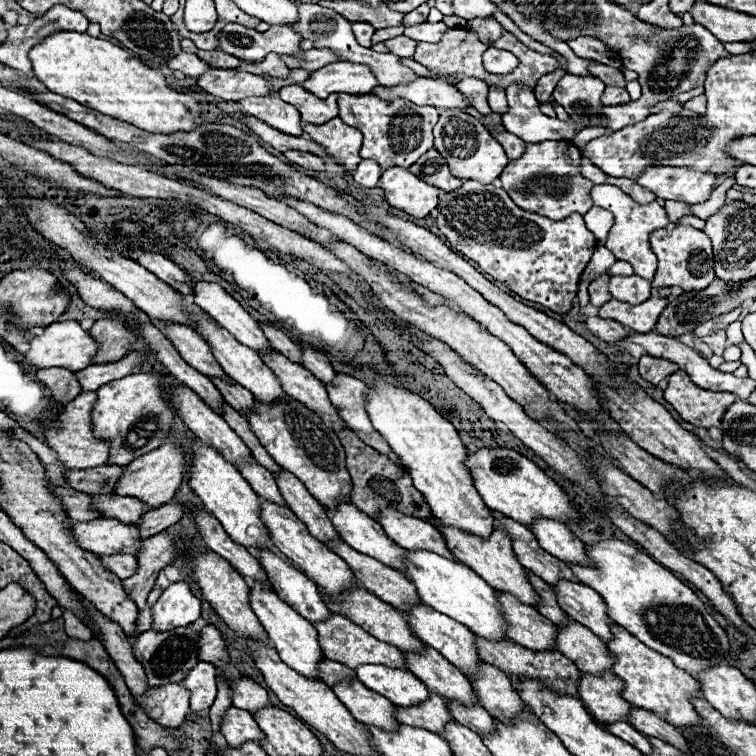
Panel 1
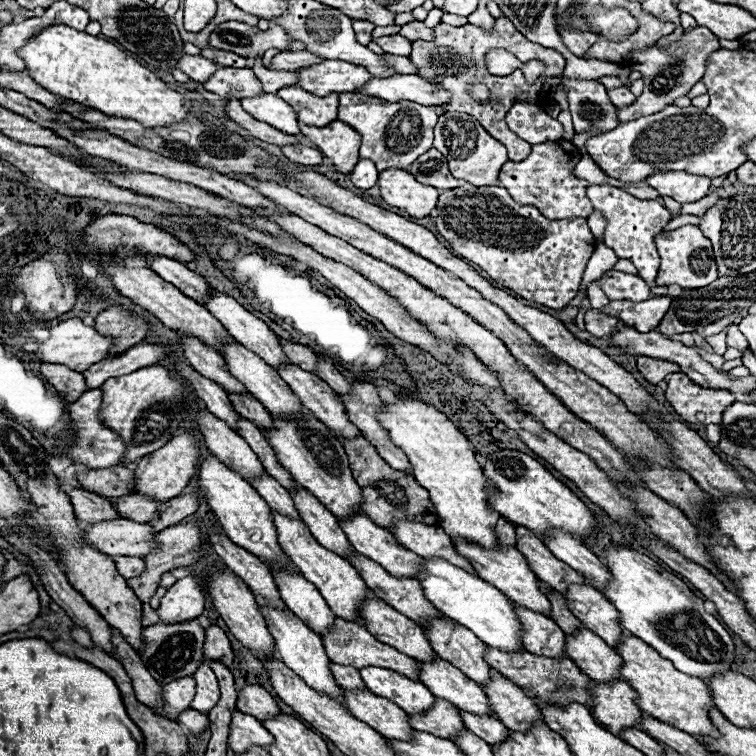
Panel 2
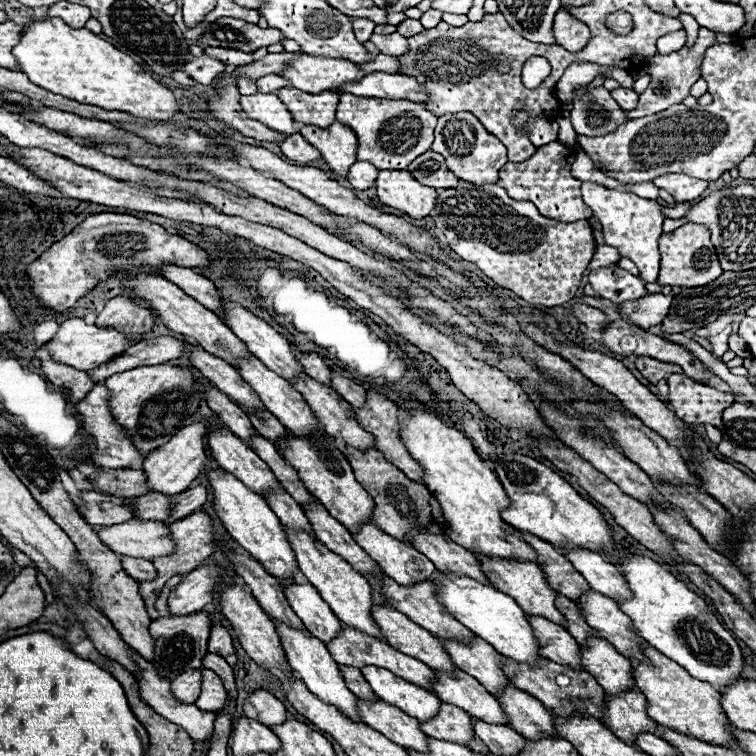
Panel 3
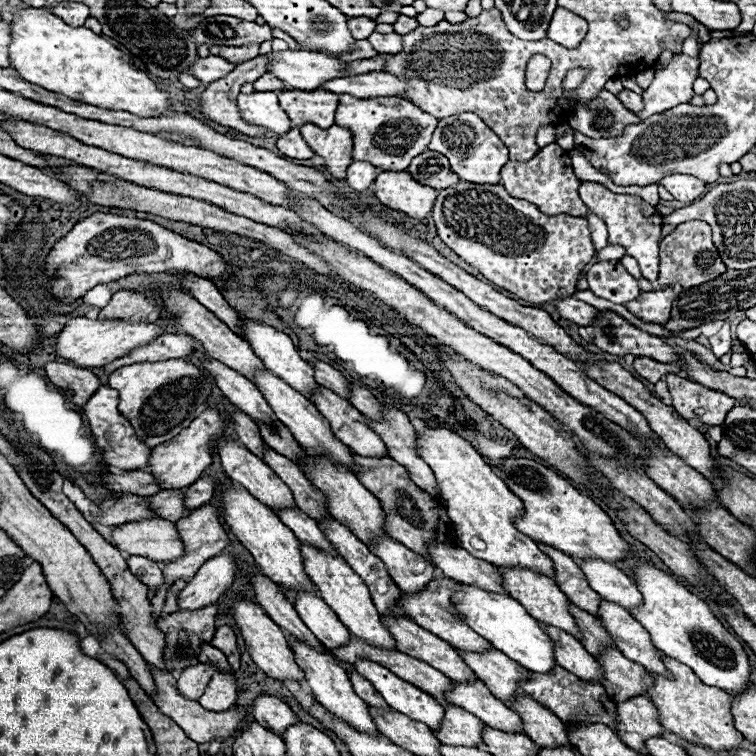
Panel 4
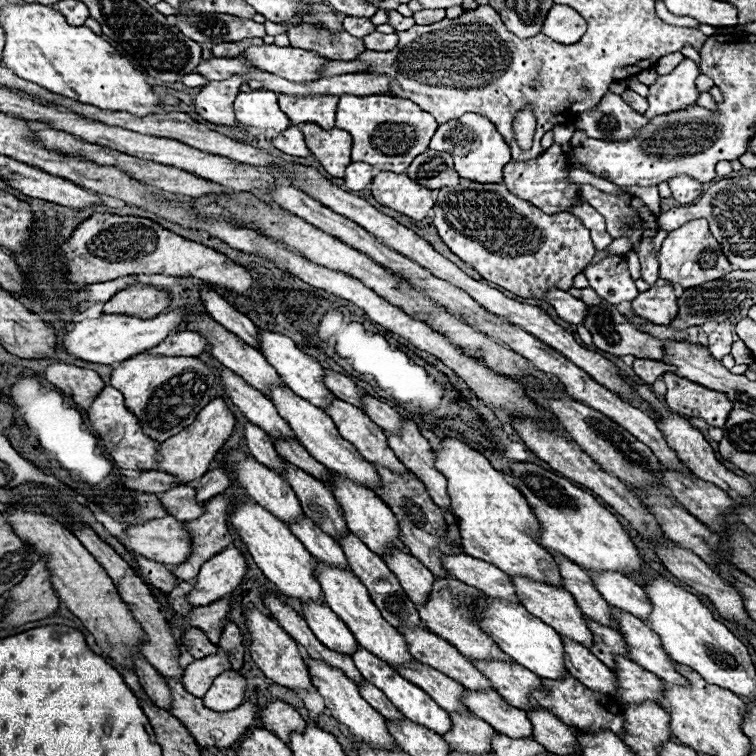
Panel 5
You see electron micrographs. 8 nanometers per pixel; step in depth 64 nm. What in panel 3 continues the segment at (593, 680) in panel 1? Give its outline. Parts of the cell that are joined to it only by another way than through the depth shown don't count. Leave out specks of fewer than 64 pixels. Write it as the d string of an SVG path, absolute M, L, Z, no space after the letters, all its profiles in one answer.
M640 690L622 692L620 696L606 694L608 712L604 724L626 744L636 746L636 736L656 730L656 722L648 716L646 696Z

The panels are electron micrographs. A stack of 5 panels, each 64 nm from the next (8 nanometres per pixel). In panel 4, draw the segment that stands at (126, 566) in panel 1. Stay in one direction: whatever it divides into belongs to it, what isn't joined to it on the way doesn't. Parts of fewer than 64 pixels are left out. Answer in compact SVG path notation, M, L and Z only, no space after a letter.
M126 556L128 560L128 566L132 570L132 574L142 580L146 586L162 586L166 584L164 580L164 574L162 574L162 568L158 566L158 562L152 562L148 558L142 558L142 556Z

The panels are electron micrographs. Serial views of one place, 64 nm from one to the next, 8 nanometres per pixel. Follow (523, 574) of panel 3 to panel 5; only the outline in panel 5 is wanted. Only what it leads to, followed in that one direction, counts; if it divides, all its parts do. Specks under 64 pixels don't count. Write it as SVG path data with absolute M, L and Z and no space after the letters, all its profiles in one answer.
M512 578L512 582L516 586L516 594L520 596L520 602L524 604L524 608L528 608L528 612L538 616L546 624L552 624L552 628L556 628L556 632L560 632L562 636L582 644L584 648L592 648L594 636L586 624L584 612L578 608L578 604L570 592L566 592L562 588L552 588L546 584L536 584L534 580L528 580L528 578Z

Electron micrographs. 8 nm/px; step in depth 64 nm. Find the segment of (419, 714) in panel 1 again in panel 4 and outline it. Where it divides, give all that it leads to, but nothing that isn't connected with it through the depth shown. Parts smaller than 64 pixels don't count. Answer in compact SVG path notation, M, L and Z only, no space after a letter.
M454 706L446 708L444 716L446 718L444 724L440 726L440 732L434 732L442 744L466 746L466 748L478 748L482 744L482 734L486 728L482 720Z

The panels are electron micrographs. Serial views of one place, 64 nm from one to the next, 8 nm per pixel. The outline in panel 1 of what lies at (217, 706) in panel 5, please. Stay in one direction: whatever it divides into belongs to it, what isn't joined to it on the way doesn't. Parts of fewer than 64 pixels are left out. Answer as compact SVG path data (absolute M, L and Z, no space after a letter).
M198 662L192 668L192 674L188 674L182 682L192 692L192 712L204 712L216 700L216 666L212 666L210 662Z

